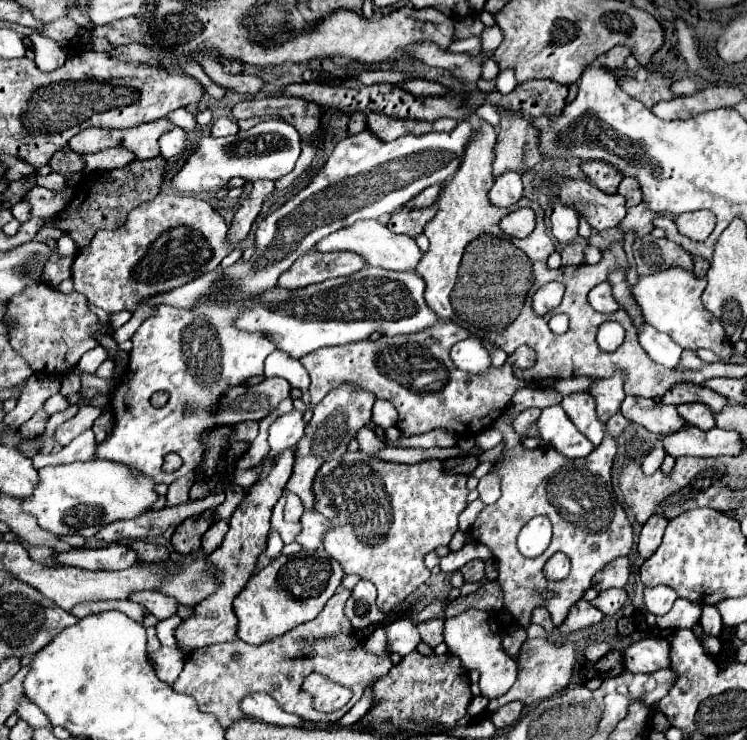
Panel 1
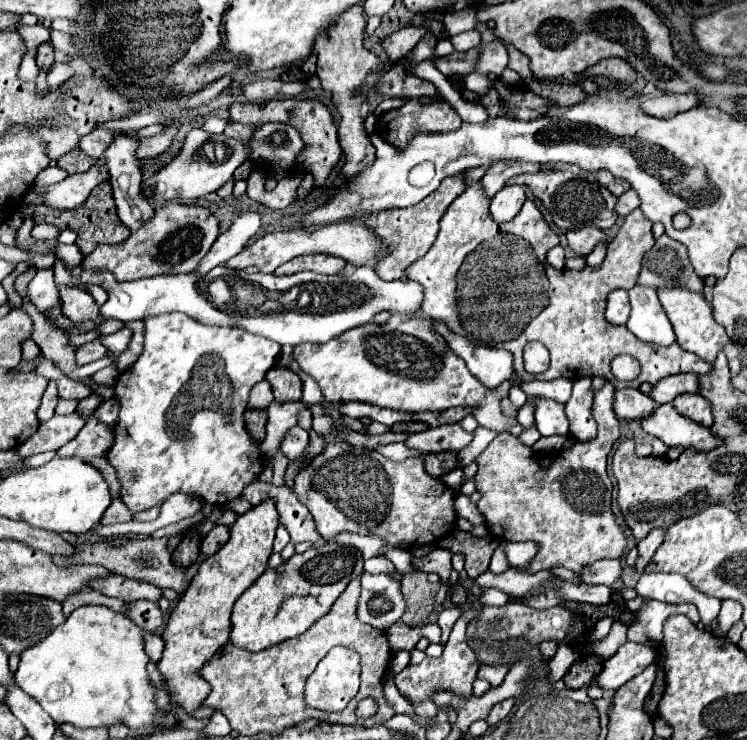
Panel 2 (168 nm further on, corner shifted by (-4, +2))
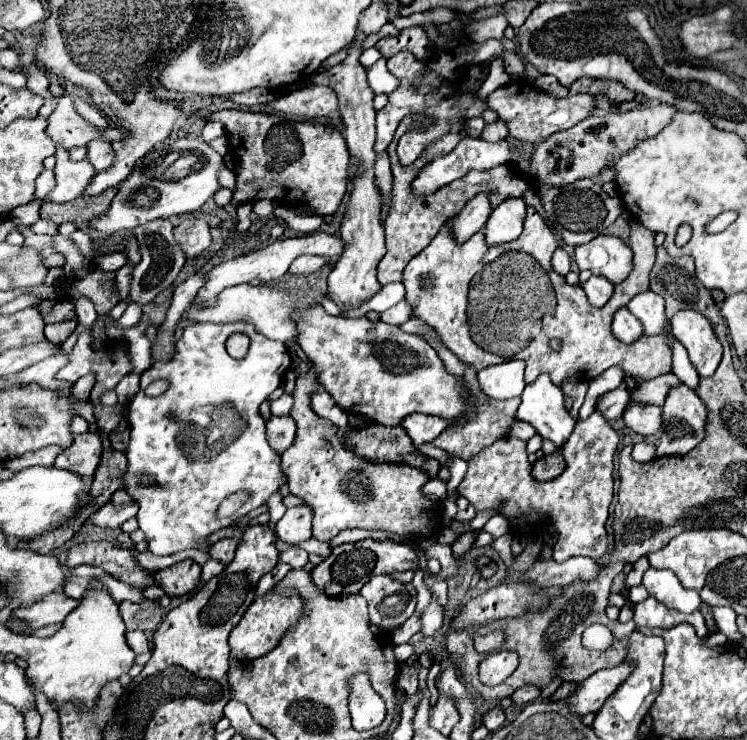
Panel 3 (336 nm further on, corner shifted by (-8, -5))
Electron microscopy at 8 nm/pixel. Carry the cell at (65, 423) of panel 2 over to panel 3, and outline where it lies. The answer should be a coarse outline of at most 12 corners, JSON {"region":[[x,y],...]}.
{"region":[[62,446],[26,452],[14,460],[4,462],[12,472],[30,466],[54,466]]}

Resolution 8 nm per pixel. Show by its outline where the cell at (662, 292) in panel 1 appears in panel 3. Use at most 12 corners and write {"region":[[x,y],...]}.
{"region":[[678,310],[672,336],[700,376],[712,376],[722,344],[696,310]]}

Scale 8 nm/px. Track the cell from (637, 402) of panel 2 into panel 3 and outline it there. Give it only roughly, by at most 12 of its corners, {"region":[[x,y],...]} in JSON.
{"region":[[624,386],[604,394],[596,410],[608,420],[622,418],[632,402]]}

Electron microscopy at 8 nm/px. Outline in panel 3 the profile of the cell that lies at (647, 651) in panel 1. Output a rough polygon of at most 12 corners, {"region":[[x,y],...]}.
{"region":[[632,664],[592,674],[568,698],[580,716],[596,712],[632,672]]}

